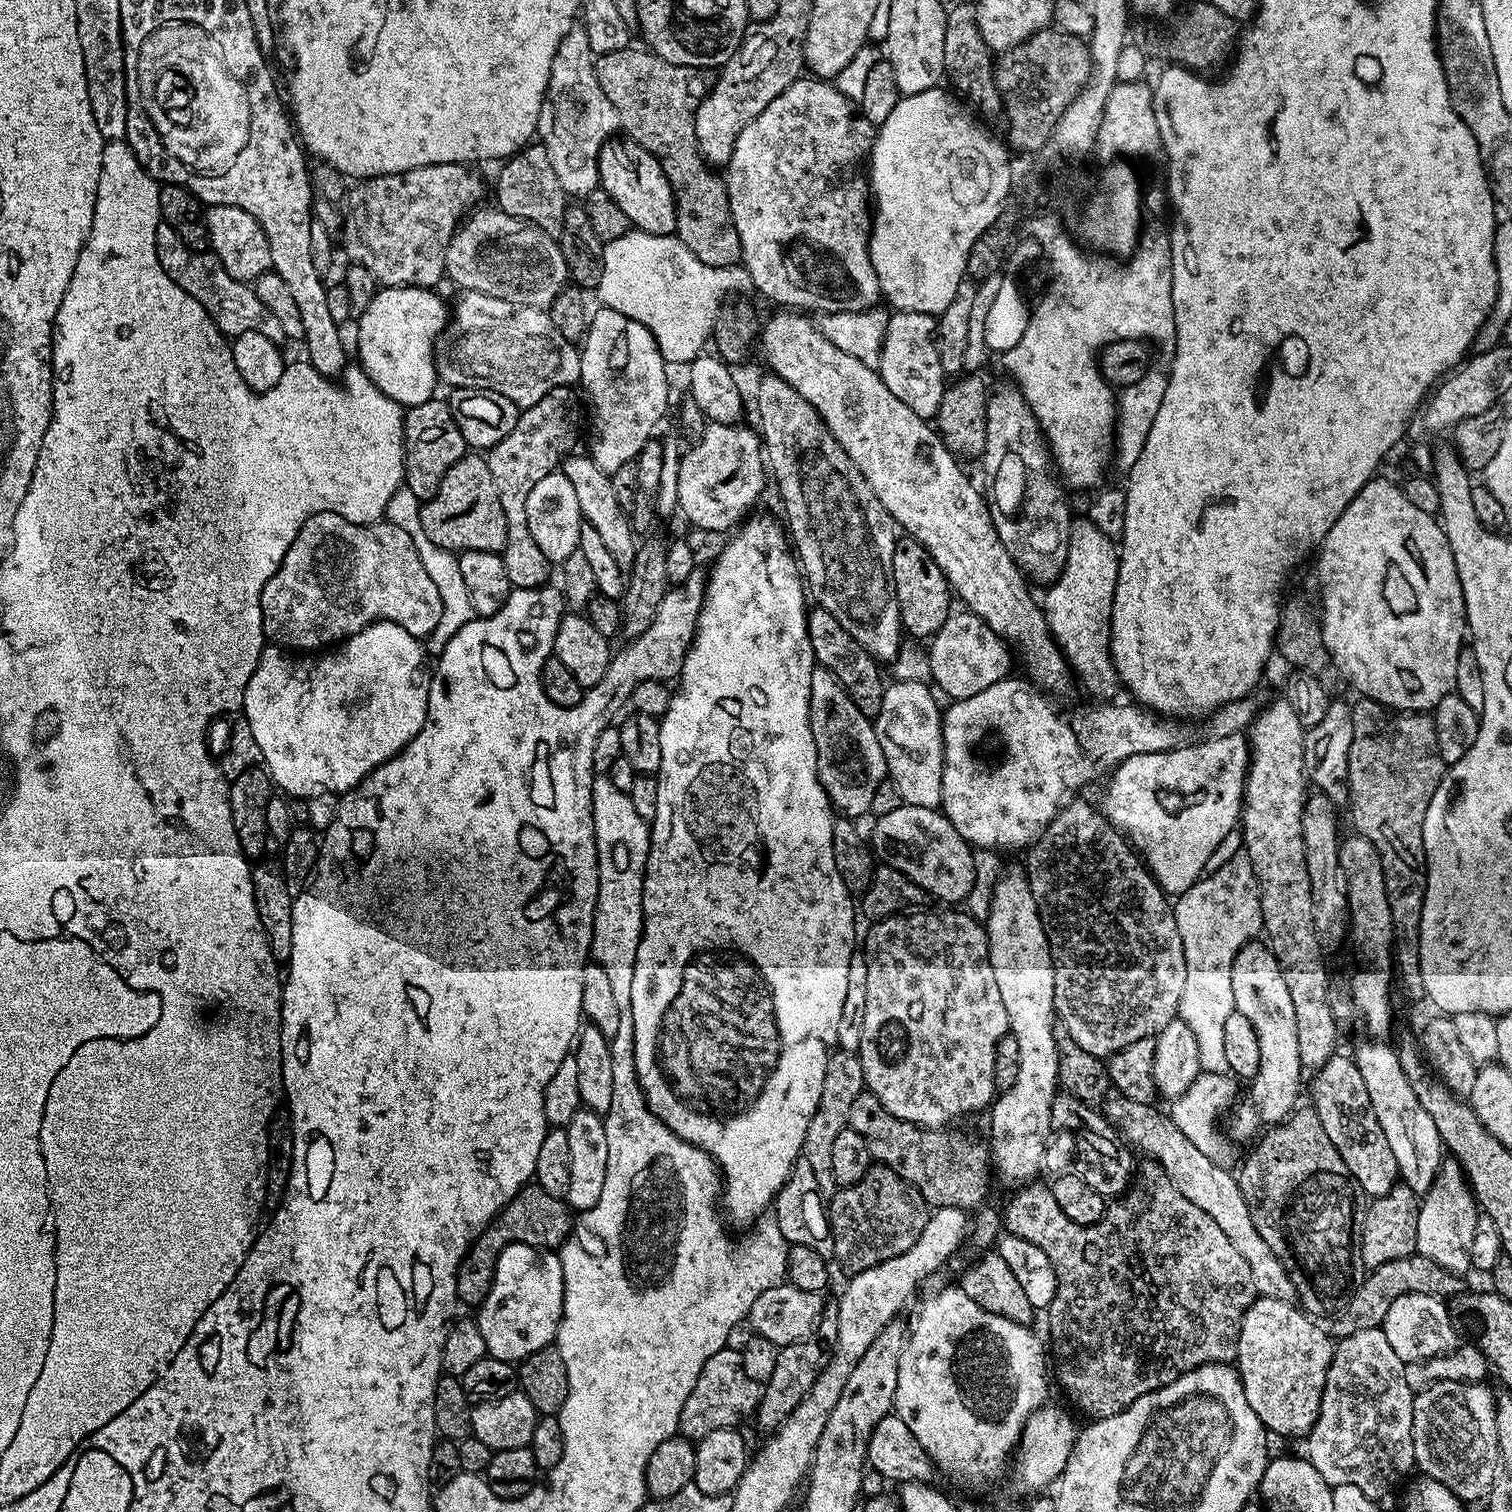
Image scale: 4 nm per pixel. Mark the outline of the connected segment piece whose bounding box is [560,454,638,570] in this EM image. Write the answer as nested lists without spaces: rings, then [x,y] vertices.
[[[576,455],[566,456],[561,463],[560,470],[574,486],[578,496],[578,506],[581,507],[583,523],[594,526],[594,530],[598,530],[599,536],[602,537],[603,543],[618,567],[623,570],[631,569],[638,540],[632,531],[632,522],[626,515],[626,508],[619,504],[617,495],[614,494],[610,482],[611,477],[600,470],[589,455]]]

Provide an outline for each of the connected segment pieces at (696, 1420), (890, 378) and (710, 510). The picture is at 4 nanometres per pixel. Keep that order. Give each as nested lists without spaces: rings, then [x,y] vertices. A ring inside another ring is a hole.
[[[729,1346],[718,1350],[718,1354],[711,1356],[706,1366],[702,1366],[702,1374],[698,1374],[698,1382],[694,1382],[694,1390],[690,1390],[686,1406],[682,1406],[679,1435],[698,1442],[706,1438],[706,1434],[714,1434],[714,1430],[739,1429],[740,1423],[755,1413],[756,1407],[760,1405],[762,1384],[746,1374],[744,1357],[734,1348]]]
[[[893,311],[888,318],[884,345],[880,351],[879,373],[891,394],[910,406],[919,418],[931,421],[942,406],[946,373],[940,361],[937,317],[930,313]]]
[[[709,423],[697,444],[691,445],[681,455],[681,469],[678,471],[679,511],[693,528],[701,528],[707,532],[723,534],[724,531],[735,529],[749,515],[748,512],[756,504],[756,499],[764,492],[764,476],[766,480],[766,453],[762,441],[755,431],[740,428],[739,423]]]

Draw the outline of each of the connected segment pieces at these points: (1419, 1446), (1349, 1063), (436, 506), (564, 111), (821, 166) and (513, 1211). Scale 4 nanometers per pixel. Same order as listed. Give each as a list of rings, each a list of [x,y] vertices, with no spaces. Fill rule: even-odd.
[[[1467,1379],[1463,1380],[1436,1380],[1427,1388],[1415,1393],[1413,1398],[1413,1446],[1415,1467],[1424,1472],[1423,1475],[1430,1480],[1442,1482],[1442,1486],[1446,1486],[1455,1496],[1462,1502],[1468,1500],[1483,1501],[1487,1497],[1488,1492],[1492,1489],[1492,1483],[1495,1482],[1498,1469],[1500,1468],[1500,1447],[1498,1446],[1498,1426],[1496,1425],[1496,1401],[1497,1393],[1492,1393],[1484,1384],[1470,1384]]]
[[[1334,1055],[1311,1080],[1310,1107],[1317,1112],[1327,1137],[1346,1162],[1350,1174],[1354,1174],[1358,1186],[1362,1186],[1365,1197],[1386,1195],[1398,1182],[1400,1167],[1394,1158],[1394,1150],[1390,1150],[1390,1142],[1386,1142],[1386,1134],[1382,1134],[1382,1126],[1378,1126],[1378,1114],[1374,1114],[1370,1093],[1366,1091],[1362,1070],[1358,1070],[1355,1059],[1351,1055]]]
[[[465,454],[463,458],[442,478],[442,486],[429,500],[420,505],[422,530],[426,530],[426,538],[447,552],[469,552],[470,550],[486,550],[503,553],[506,546],[506,514],[502,510],[502,502],[498,502],[498,486],[494,486],[494,474],[490,474],[487,459],[480,454]]]
[[[572,27],[554,54],[548,94],[542,102],[536,123],[536,136],[546,148],[568,198],[585,198],[600,188],[598,156],[602,146],[613,139],[620,128],[620,116],[616,113],[614,102],[606,98],[606,90],[602,90],[598,82],[596,57],[584,27]]]
[[[801,78],[786,86],[742,134],[738,134],[738,142],[734,142],[734,154],[726,166],[726,187],[730,198],[730,214],[734,218],[734,226],[738,230],[738,238],[742,242],[742,266],[752,279],[752,288],[760,291],[768,300],[788,310],[803,310],[805,313],[827,314],[830,312],[865,312],[867,308],[877,307],[881,303],[882,293],[879,276],[871,264],[869,252],[869,233],[872,231],[873,213],[870,211],[870,183],[866,175],[866,161],[876,140],[877,125],[854,110],[853,101],[847,100],[836,88],[835,83],[824,78]]]
[[[529,1182],[524,1185],[514,1199],[507,1204],[496,1219],[480,1233],[468,1249],[467,1256],[460,1261],[460,1269],[456,1275],[456,1299],[461,1305],[479,1306],[490,1294],[490,1286],[494,1278],[494,1270],[499,1255],[508,1244],[525,1244],[540,1249],[556,1250],[568,1238],[574,1223],[570,1209],[561,1197],[546,1194],[539,1184]]]

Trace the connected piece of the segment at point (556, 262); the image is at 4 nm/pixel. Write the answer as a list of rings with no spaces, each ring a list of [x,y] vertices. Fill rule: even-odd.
[[[496,206],[484,207],[477,207],[452,235],[452,241],[448,244],[444,259],[447,279],[449,281],[452,279],[457,284],[457,289],[489,294],[492,298],[496,298],[496,292],[512,292],[508,284],[516,284],[516,280],[520,280],[520,292],[524,292],[524,296],[532,300],[532,308],[547,309],[552,299],[570,280],[558,240],[544,233],[538,226],[511,217]],[[532,288],[548,288],[548,292],[532,292]]]

